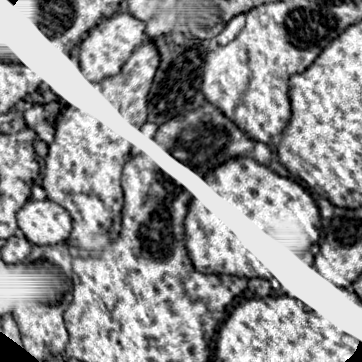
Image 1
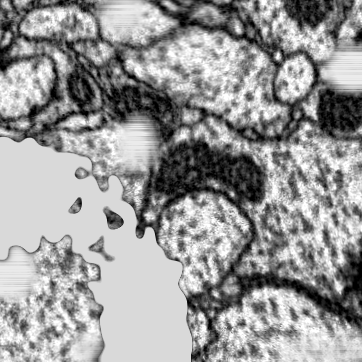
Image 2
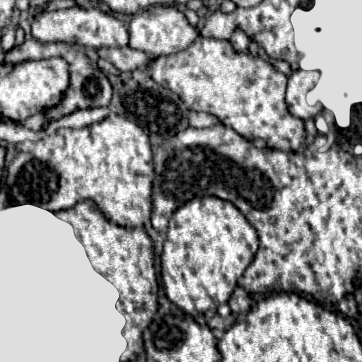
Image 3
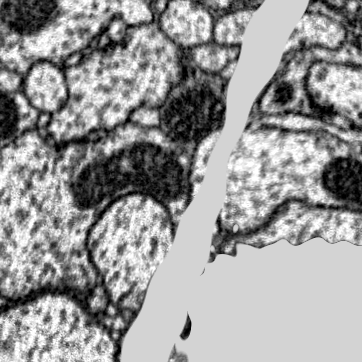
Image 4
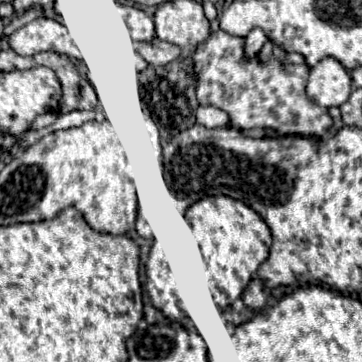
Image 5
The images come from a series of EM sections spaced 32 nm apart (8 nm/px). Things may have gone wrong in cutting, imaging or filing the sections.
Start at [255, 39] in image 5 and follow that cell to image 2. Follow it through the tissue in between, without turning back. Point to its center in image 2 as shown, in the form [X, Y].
[235, 26]

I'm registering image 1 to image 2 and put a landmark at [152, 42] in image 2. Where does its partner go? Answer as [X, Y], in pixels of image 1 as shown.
[111, 75]

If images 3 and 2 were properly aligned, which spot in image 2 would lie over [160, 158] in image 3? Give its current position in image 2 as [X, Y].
[158, 158]

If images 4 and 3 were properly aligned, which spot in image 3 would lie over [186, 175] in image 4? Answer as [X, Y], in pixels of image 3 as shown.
[156, 172]

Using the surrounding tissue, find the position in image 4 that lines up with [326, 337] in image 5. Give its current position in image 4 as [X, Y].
[42, 345]

